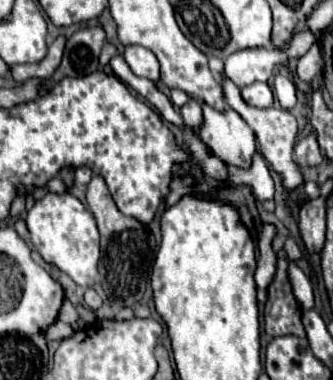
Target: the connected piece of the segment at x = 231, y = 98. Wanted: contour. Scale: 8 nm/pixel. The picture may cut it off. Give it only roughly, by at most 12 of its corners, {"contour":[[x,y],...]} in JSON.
{"contour":[[222,76],[226,104],[250,124],[284,188],[302,182],[292,148],[298,124],[278,106],[252,108]]}

